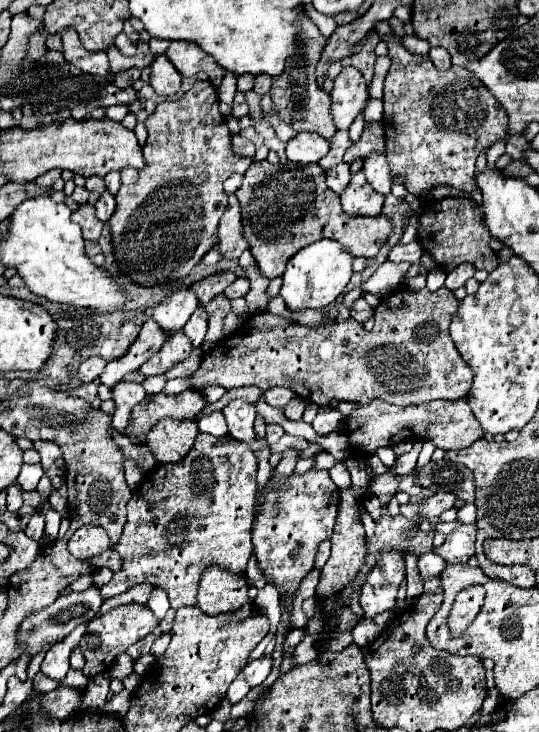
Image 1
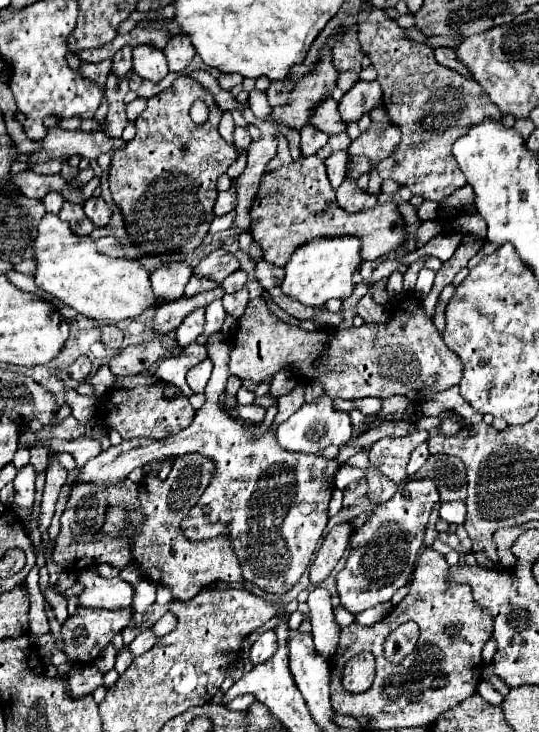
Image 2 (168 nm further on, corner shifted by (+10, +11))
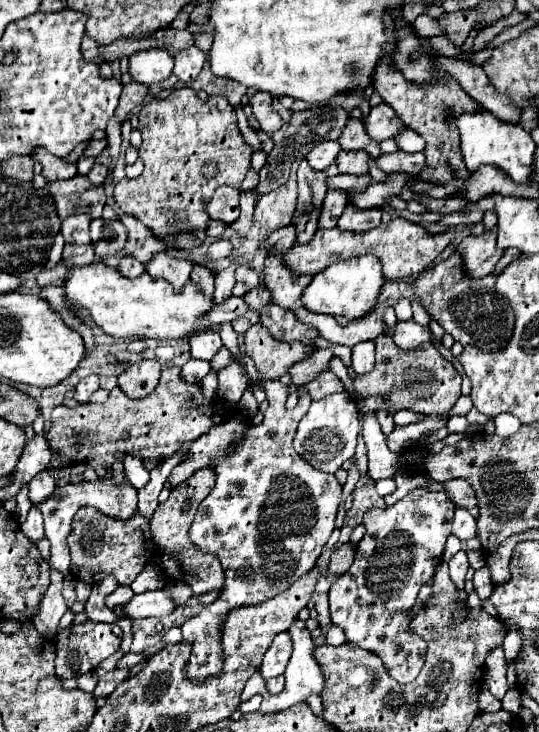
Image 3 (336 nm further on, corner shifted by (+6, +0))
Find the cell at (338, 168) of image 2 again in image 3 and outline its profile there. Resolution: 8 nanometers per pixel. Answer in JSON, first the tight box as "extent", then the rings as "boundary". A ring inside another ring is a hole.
{"extent":[319,188,345,228],"boundary":[[[329,188],[325,194],[325,200],[323,200],[323,208],[321,208],[319,228],[335,226],[343,208],[345,208],[345,192],[339,188]]]}

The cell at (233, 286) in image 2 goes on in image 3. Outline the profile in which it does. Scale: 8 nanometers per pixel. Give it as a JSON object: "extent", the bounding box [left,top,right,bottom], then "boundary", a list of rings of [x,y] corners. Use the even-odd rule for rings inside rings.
{"extent":[243,286,271,312],"boundary":[[[257,286],[257,288],[249,290],[249,292],[243,296],[243,300],[245,300],[247,308],[251,308],[251,310],[259,312],[265,304],[269,304],[269,302],[271,302],[271,296],[269,296],[269,290],[267,290],[265,286]]]}

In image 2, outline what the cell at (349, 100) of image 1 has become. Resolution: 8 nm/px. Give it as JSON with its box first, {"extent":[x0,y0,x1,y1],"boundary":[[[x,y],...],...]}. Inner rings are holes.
{"extent":[339,81,383,121],"boundary":[[[357,81],[351,87],[351,91],[347,91],[345,97],[341,99],[339,109],[345,121],[359,121],[365,113],[371,113],[375,107],[381,107],[381,105],[383,105],[383,95],[381,95],[379,83]]]}

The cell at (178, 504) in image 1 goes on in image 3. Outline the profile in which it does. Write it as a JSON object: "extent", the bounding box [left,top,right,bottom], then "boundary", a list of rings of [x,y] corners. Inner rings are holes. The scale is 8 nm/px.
{"extent":[151,468,225,596],"boundary":[[[201,468],[193,472],[183,484],[171,490],[171,496],[157,506],[151,518],[151,536],[153,536],[153,544],[157,546],[153,554],[153,562],[163,570],[163,574],[169,580],[183,580],[193,590],[193,596],[207,594],[211,590],[221,590],[225,584],[225,574],[217,556],[203,554],[195,550],[193,544],[189,542],[189,526],[193,522],[197,506],[207,498],[213,486],[215,486],[213,468]]]}

